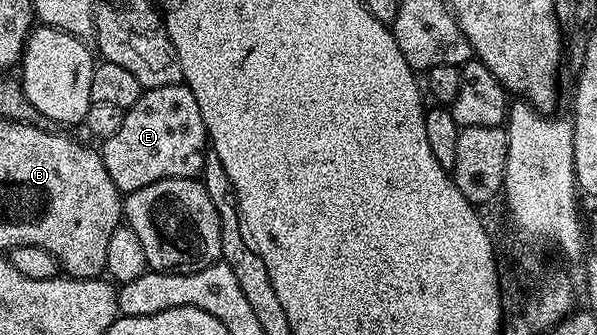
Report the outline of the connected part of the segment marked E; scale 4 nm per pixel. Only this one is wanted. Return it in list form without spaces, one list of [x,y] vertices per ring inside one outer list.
[[[184,84],[146,89],[140,100],[125,111],[123,124],[119,124],[119,132],[100,143],[99,153],[111,180],[122,195],[135,192],[147,184],[155,184],[164,178],[197,178],[205,168],[207,131],[195,96]]]

